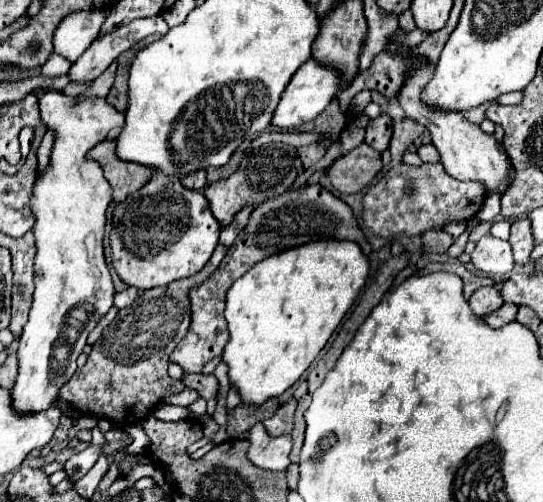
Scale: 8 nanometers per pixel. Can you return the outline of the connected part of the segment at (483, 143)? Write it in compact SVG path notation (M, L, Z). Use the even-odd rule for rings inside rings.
M426 62L416 64L416 68L410 72L410 78L402 86L402 92L398 94L400 106L404 108L408 118L424 124L430 130L432 144L440 152L442 166L450 176L454 176L458 180L466 180L466 182L472 180L472 182L484 184L486 196L490 196L494 192L504 194L514 180L514 174L510 174L512 160L508 158L504 148L494 140L494 136L488 136L480 130L480 126L466 122L462 112L436 112L436 110L428 108L426 104L422 104L420 92L428 84L428 80L432 78L434 68L436 68L434 64L426 64Z

